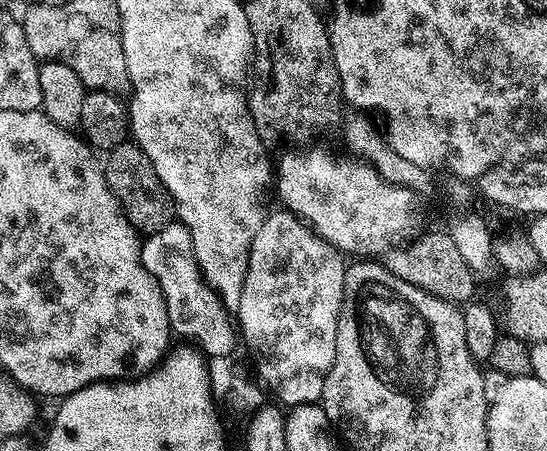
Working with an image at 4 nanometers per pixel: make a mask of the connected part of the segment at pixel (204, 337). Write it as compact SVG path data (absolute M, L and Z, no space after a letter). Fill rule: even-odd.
M179 222L162 226L162 230L151 233L141 243L140 257L162 290L173 333L177 337L186 336L190 339L187 341L195 345L205 357L232 356L236 340L238 344L238 328L233 313L200 273L188 227Z

